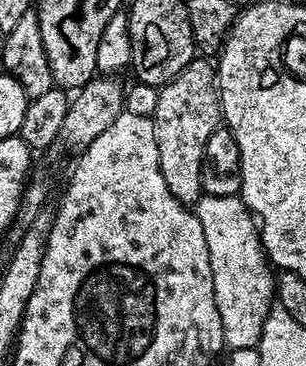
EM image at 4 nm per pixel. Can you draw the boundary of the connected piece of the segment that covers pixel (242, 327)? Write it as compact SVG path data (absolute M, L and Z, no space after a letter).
M201 196L195 206L199 223L203 223L203 236L207 238L207 251L211 255L211 275L215 287L215 307L219 307L219 319L223 323L223 339L230 350L256 349L261 342L263 325L269 310L275 304L275 273L261 246L259 222L250 213L240 196Z

